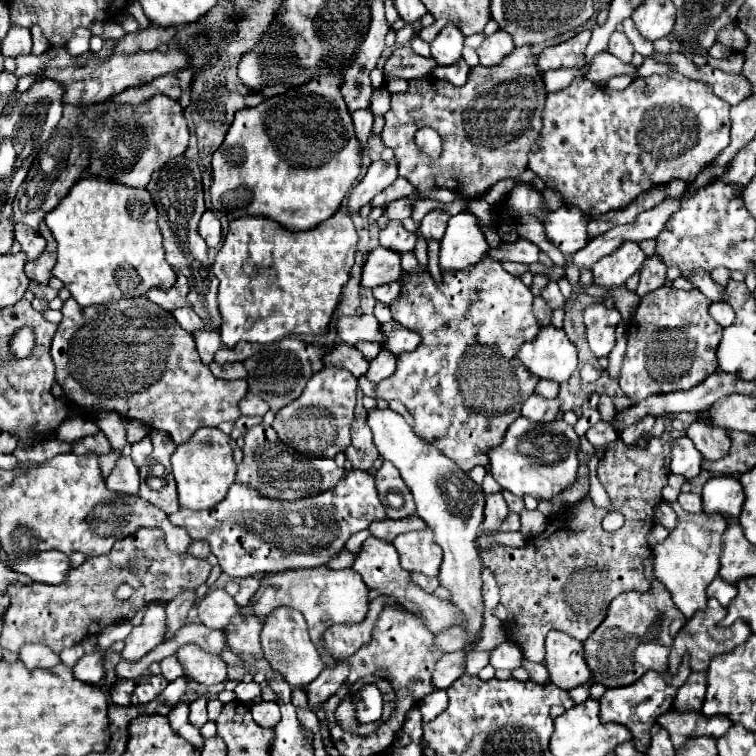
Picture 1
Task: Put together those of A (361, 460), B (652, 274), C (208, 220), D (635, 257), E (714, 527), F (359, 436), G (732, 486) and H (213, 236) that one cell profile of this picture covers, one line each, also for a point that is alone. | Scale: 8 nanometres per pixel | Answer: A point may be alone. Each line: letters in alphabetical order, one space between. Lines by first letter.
A F
B
C H
D
E
G

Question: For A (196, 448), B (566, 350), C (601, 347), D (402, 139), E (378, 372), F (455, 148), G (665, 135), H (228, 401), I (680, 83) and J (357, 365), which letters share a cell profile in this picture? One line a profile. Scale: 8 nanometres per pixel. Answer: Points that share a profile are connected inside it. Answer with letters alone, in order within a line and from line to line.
A
B
C
D F
E
G I
H
J

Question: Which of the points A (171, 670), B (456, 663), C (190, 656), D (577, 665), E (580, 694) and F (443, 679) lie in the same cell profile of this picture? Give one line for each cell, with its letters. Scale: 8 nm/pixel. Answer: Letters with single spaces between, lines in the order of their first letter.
A
B F
C
D
E

